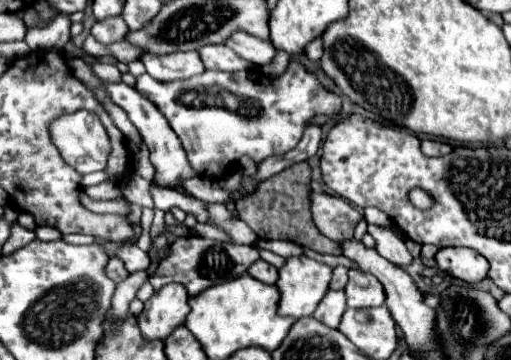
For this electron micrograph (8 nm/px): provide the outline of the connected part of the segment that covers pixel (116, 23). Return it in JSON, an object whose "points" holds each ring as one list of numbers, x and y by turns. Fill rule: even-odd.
{"points":[[122,17,106,19,102,23,94,23,94,29,92,29,94,39,102,45,112,45,112,43,118,43,118,41,126,41,128,33,130,33,130,29,122,21]]}

